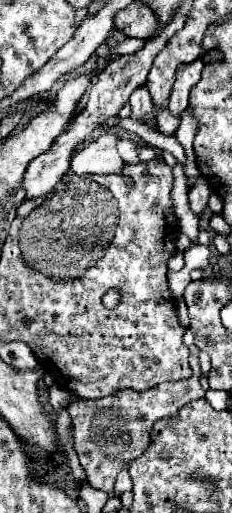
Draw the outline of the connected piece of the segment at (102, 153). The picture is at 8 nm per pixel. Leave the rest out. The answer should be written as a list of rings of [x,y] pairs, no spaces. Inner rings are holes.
[[[103,134],[95,142],[73,152],[69,172],[73,174],[111,174],[121,172],[123,160],[117,154],[117,136]]]

